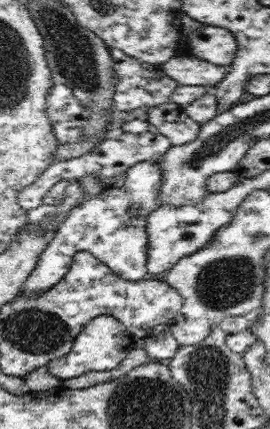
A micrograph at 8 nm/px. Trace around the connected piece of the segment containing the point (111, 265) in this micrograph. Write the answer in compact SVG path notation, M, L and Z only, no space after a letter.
M163 157L159 161L147 160L135 164L126 172L124 186L105 189L99 195L74 206L55 230L54 236L48 240L48 245L43 250L36 268L27 276L19 295L37 295L53 288L55 284L63 280L72 266L72 259L81 251L89 251L121 279L136 281L147 277L148 234L146 224L147 217L159 207L159 200L161 200L159 199L162 179L161 162L163 162Z

